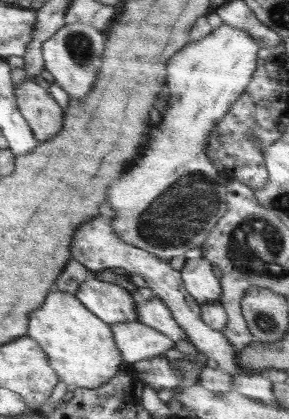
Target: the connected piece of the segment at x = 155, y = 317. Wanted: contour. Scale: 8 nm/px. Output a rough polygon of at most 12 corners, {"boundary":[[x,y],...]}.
{"boundary":[[157,296],[138,298],[138,320],[173,342],[188,338]]}

